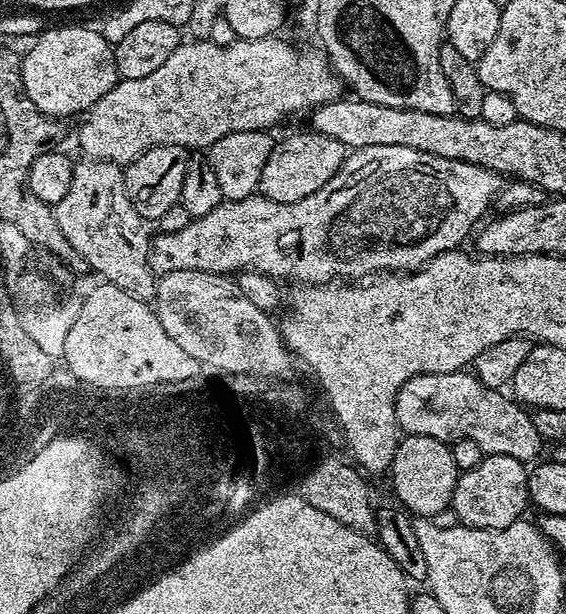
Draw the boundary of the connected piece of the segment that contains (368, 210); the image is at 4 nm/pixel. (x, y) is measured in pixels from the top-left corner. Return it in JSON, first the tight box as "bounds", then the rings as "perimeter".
{"bounds":[147,144,504,286],"perimeter":[[[381,144],[373,148],[351,150],[347,155],[347,159],[343,161],[343,166],[333,176],[333,180],[329,180],[329,184],[325,184],[325,188],[317,188],[317,192],[313,192],[313,196],[305,196],[305,200],[274,202],[256,192],[250,194],[245,200],[233,200],[232,202],[224,200],[220,202],[217,208],[213,208],[213,212],[185,224],[185,228],[181,228],[179,232],[156,233],[150,239],[147,248],[147,263],[151,266],[152,274],[156,276],[182,271],[235,276],[239,271],[252,270],[255,273],[263,274],[267,280],[284,278],[287,282],[295,282],[291,284],[305,286],[321,286],[334,283],[336,280],[363,280],[368,276],[382,275],[384,272],[410,272],[426,267],[427,262],[436,258],[438,254],[460,249],[464,245],[462,242],[467,237],[469,237],[468,239],[472,237],[473,231],[480,225],[479,217],[486,212],[490,202],[492,205],[504,184],[504,179],[500,175],[494,174],[492,170],[486,170],[477,164],[469,164],[465,160],[449,160],[445,156],[433,156],[429,152],[417,152],[417,148],[401,148],[393,144]]]}

